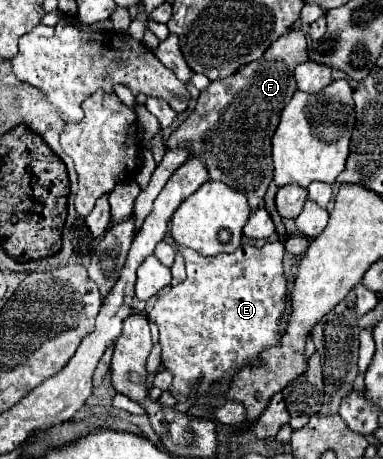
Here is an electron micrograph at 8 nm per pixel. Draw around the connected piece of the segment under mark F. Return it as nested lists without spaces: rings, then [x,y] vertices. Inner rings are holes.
[[[288,28],[286,34],[282,34],[260,60],[240,68],[240,72],[232,74],[230,78],[214,80],[200,94],[194,112],[172,132],[168,146],[174,148],[178,144],[188,144],[192,148],[190,156],[200,156],[204,160],[210,172],[210,180],[222,180],[230,188],[236,188],[238,192],[246,194],[252,208],[258,208],[258,204],[264,200],[268,184],[272,182],[272,132],[276,130],[276,122],[280,120],[280,110],[292,98],[292,92],[296,92],[294,68],[306,60],[306,34],[298,28]]]

